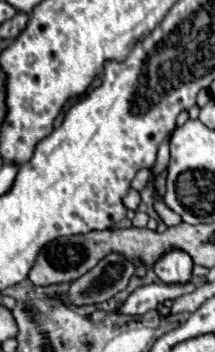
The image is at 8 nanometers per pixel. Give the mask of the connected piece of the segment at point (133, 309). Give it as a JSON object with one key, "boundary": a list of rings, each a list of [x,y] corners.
{"boundary":[[[166,283],[142,285],[134,293],[128,295],[128,299],[116,309],[116,313],[120,313],[120,315],[144,315],[146,311],[156,309],[158,303],[164,303],[166,299],[176,299],[176,297],[190,293],[190,291],[194,291],[194,283],[186,283],[186,285],[166,285]]]}

